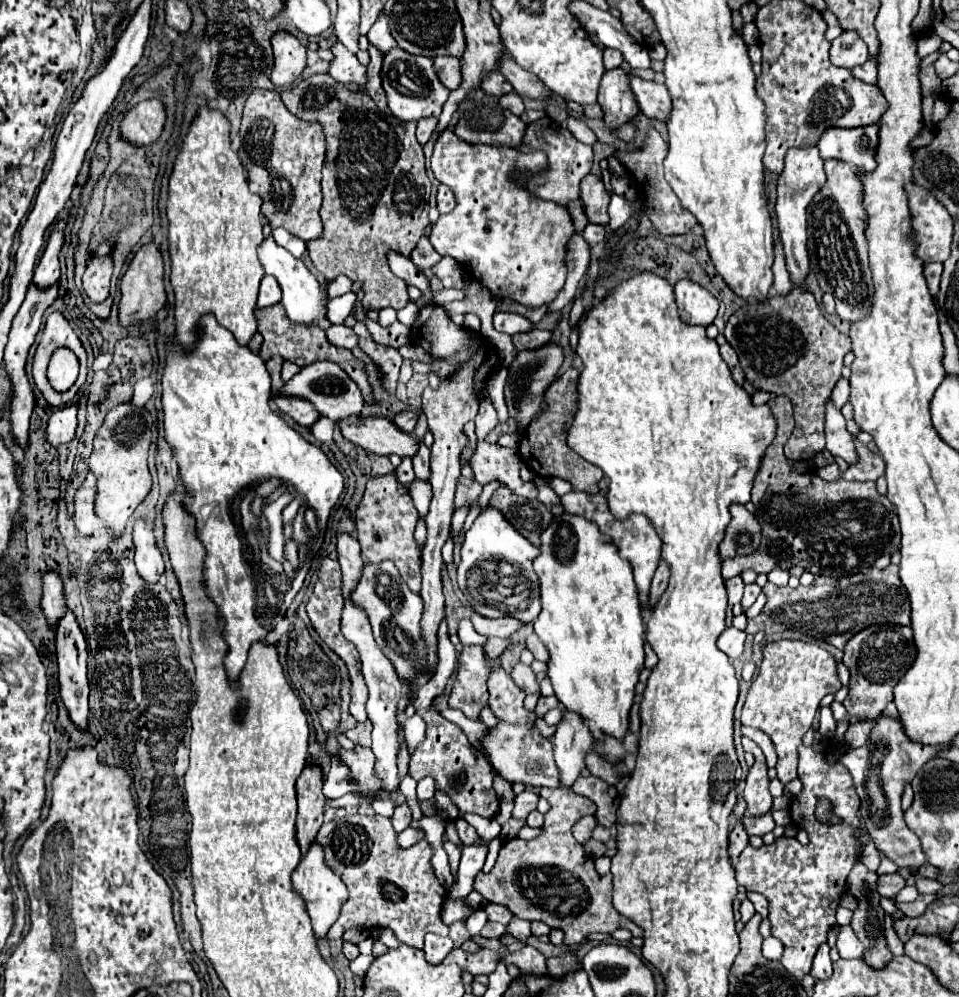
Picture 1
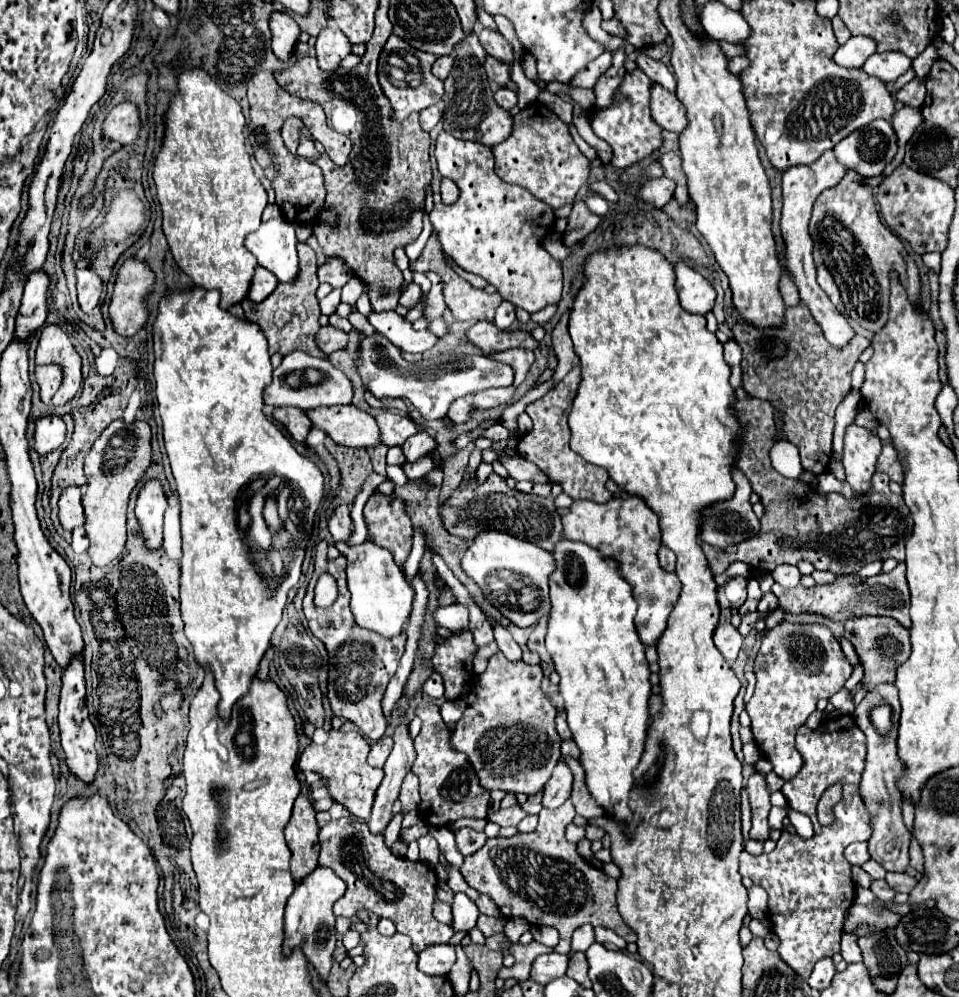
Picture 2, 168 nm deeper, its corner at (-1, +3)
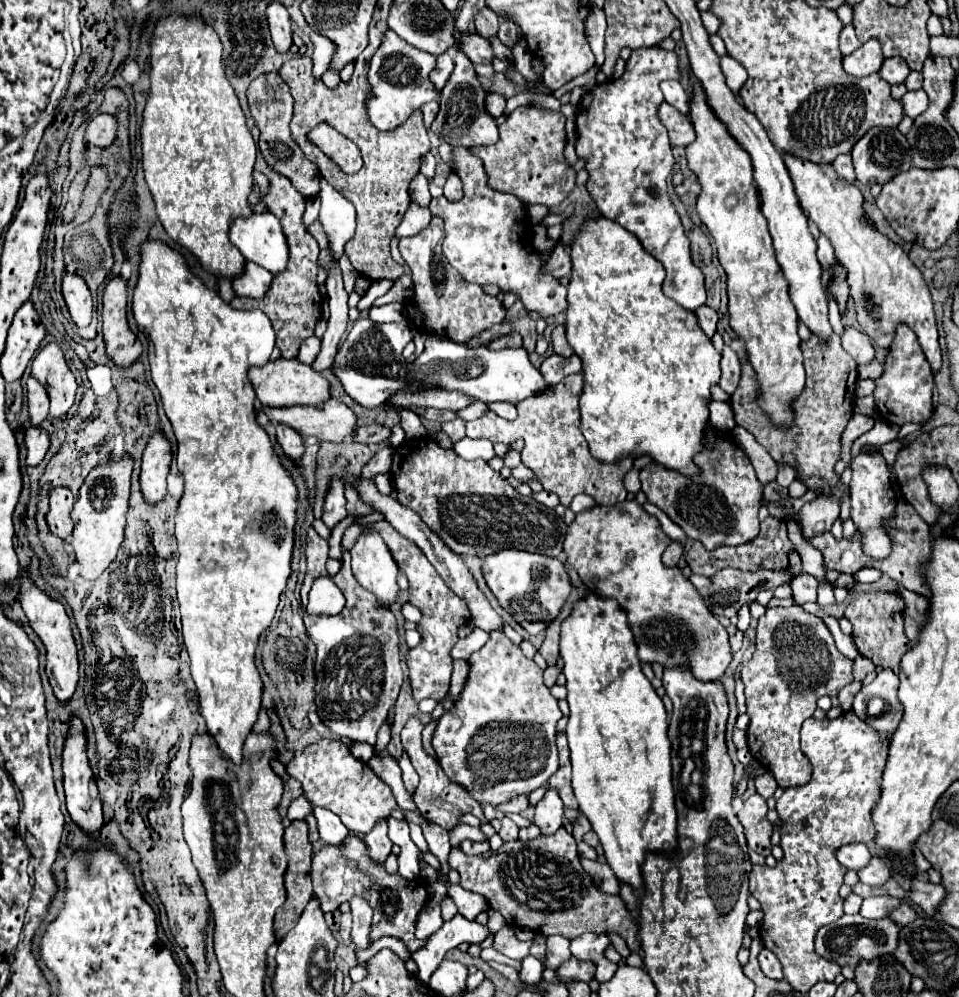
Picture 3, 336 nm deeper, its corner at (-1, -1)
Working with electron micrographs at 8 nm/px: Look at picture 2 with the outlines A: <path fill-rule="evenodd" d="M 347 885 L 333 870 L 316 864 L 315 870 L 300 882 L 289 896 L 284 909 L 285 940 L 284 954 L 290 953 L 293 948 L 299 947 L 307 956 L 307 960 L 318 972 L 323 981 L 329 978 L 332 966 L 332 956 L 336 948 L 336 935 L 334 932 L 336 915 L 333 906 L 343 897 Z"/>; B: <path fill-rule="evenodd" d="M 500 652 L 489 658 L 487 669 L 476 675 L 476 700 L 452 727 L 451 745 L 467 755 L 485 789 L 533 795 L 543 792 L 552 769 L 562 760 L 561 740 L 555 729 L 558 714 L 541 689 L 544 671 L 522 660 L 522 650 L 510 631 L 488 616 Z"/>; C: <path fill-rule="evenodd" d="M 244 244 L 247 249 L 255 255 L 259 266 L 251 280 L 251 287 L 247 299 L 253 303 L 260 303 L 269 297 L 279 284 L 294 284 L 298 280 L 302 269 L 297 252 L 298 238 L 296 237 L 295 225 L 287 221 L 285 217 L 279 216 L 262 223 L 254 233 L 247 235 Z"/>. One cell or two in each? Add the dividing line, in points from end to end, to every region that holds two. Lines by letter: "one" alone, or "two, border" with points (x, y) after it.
A: one
B: two, border (500, 652), (516, 663), (521, 660)
C: two, border (259, 266), (266, 268), (280, 283)

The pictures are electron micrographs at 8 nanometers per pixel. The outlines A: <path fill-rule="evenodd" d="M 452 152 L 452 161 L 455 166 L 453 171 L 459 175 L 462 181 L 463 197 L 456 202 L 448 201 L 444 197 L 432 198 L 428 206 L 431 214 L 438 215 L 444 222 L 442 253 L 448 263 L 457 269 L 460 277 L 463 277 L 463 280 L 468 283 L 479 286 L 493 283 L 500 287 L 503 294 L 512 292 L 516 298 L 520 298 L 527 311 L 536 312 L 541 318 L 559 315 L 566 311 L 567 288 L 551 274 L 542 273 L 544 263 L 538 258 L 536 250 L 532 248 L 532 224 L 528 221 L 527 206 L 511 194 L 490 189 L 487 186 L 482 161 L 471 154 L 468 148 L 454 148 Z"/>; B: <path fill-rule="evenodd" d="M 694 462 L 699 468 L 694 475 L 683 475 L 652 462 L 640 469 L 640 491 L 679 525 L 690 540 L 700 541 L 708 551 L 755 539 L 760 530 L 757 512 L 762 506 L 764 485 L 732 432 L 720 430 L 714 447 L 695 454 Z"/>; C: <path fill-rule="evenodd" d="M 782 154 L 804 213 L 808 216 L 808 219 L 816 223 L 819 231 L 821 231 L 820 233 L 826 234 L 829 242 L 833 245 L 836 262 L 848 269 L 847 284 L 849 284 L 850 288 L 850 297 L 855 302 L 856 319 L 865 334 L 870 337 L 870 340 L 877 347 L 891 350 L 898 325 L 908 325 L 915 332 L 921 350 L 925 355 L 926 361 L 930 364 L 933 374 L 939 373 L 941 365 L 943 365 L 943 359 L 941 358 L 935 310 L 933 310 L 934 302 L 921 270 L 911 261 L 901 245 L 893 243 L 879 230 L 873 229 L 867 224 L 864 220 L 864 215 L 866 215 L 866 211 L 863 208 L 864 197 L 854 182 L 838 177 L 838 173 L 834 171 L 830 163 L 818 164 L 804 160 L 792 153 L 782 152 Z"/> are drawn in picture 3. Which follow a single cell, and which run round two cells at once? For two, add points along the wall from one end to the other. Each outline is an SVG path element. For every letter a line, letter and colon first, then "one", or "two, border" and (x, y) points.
A: one
B: one
C: one

